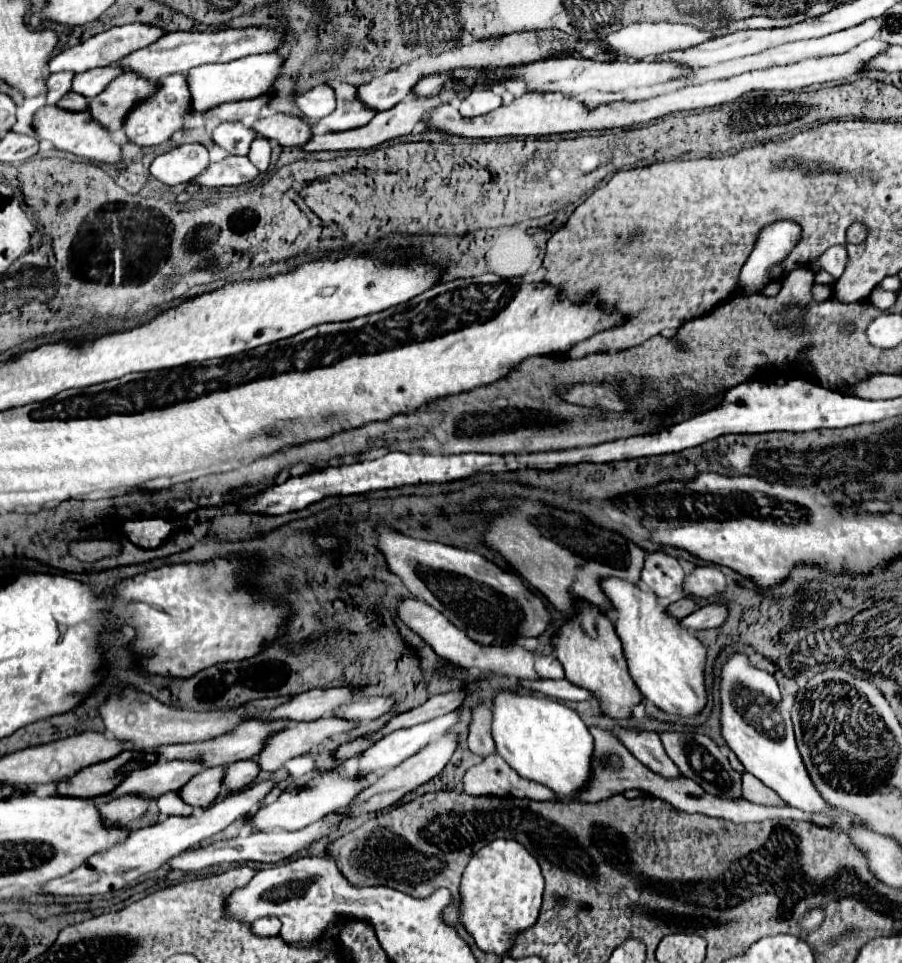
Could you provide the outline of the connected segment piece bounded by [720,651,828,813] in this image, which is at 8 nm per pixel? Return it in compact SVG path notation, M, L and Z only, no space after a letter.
M732 653L724 665L722 665L722 673L720 673L720 729L722 729L722 737L728 743L728 747L736 753L736 757L740 759L740 763L744 765L744 769L748 773L752 773L754 777L758 777L764 785L768 785L770 789L774 789L782 801L786 801L788 805L796 805L802 811L810 811L810 813L828 813L826 803L822 801L822 797L818 797L818 791L814 789L806 767L802 765L802 757L798 753L796 741L794 741L794 731L792 731L792 721L790 721L790 713L782 707L780 703L780 691L778 691L778 683L776 679L754 667L748 659L746 653Z

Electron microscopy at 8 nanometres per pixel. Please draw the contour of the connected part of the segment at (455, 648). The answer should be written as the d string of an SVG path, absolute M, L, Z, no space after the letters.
M400 599L396 603L396 615L398 619L408 625L422 641L426 641L434 653L438 653L440 657L454 661L466 669L476 669L476 671L492 671L492 673L502 673L508 677L516 677L516 679L540 679L538 673L534 671L534 653L528 651L522 645L510 645L510 647L500 647L500 645L480 645L478 641L472 641L466 631L458 629L456 625L452 625L442 613L438 613L436 609L432 609L430 605L426 605L420 599Z

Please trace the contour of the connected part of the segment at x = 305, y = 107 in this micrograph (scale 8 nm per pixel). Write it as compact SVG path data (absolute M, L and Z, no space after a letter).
M318 85L296 97L296 107L306 119L322 119L334 111L334 91L328 85Z

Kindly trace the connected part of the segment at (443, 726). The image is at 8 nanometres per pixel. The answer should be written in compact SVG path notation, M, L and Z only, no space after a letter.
M452 711L434 721L410 729L400 729L382 737L382 741L374 743L370 749L366 749L366 753L362 753L358 777L362 779L366 775L382 775L384 771L400 765L404 759L424 749L430 743L430 739L444 735L456 721L458 711Z

